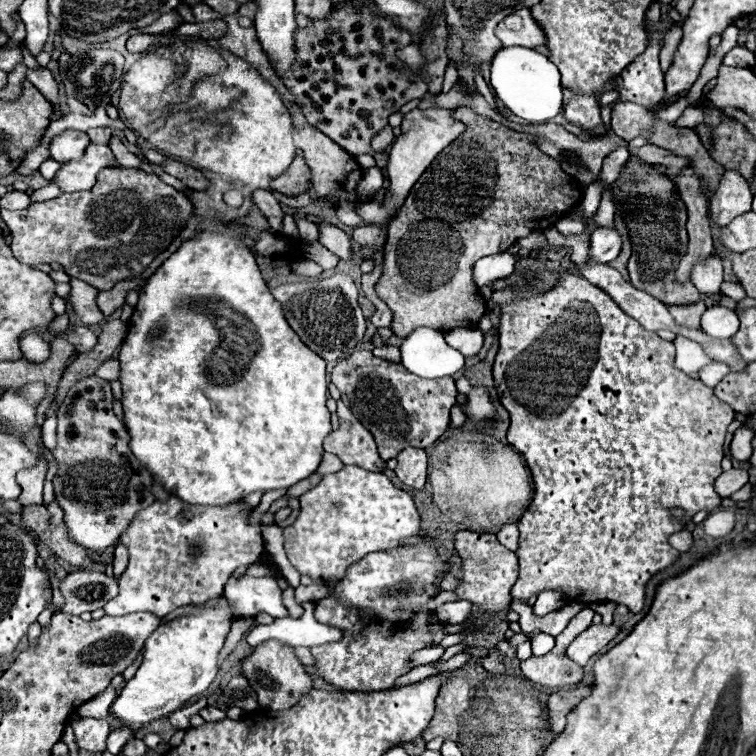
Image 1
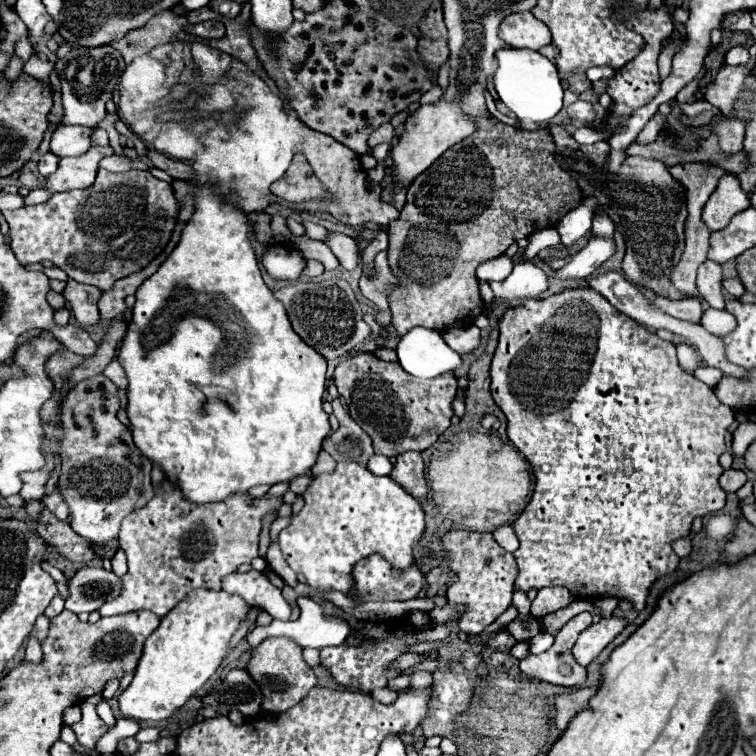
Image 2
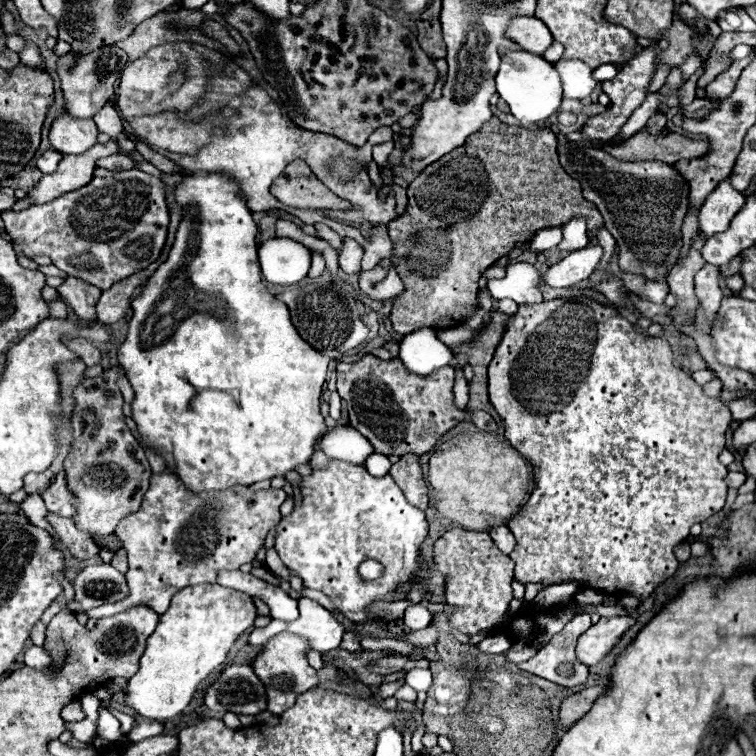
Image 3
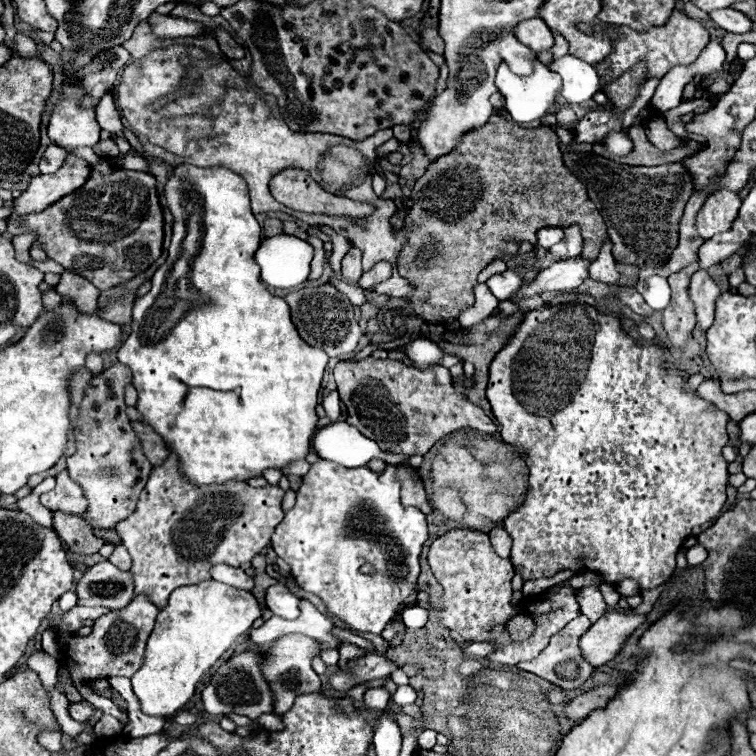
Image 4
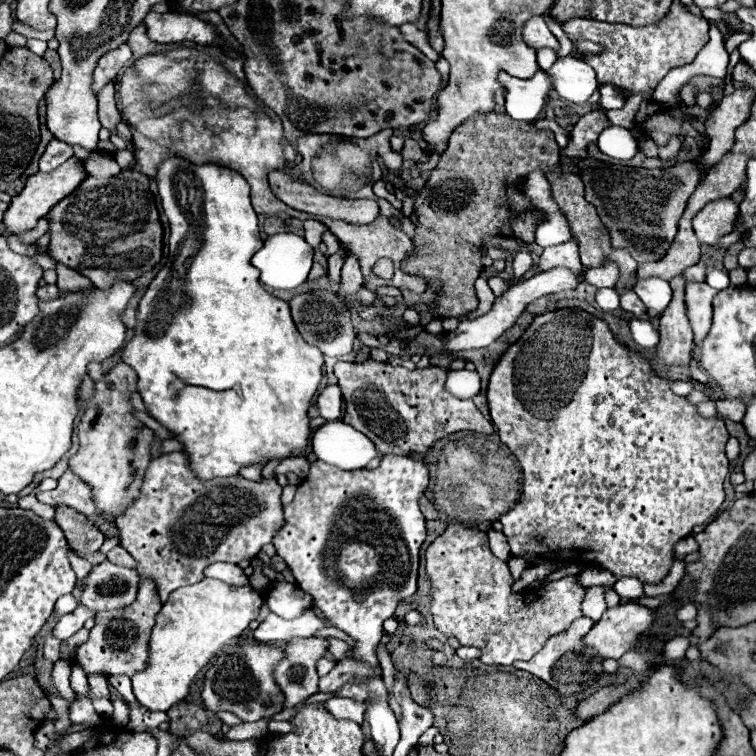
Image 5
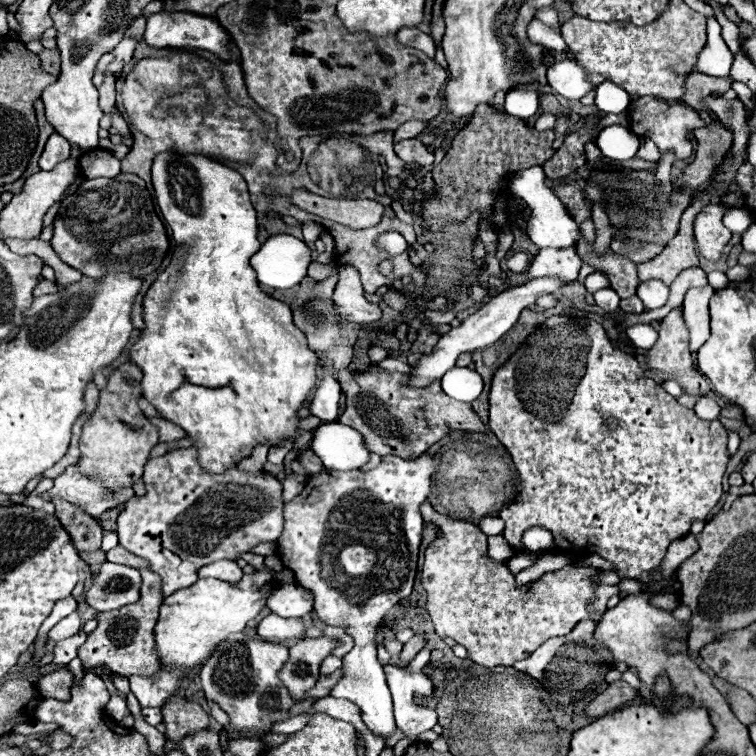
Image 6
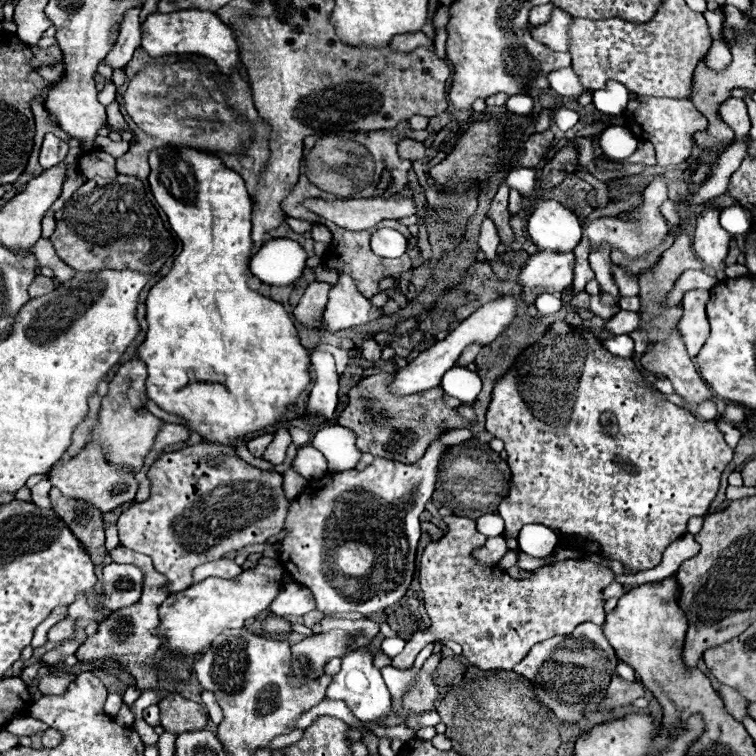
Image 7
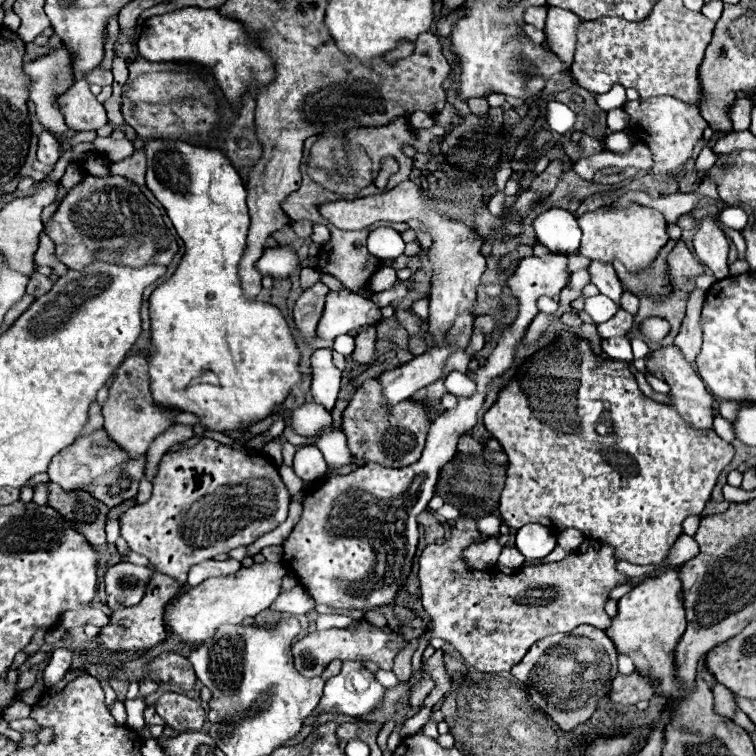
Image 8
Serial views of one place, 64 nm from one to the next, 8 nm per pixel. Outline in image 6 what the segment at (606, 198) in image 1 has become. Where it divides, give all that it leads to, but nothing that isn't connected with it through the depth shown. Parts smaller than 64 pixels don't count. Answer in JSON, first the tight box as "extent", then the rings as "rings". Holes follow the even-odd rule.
{"extent":[584,272,610,292],"rings":[[[592,272],[586,280],[584,280],[584,286],[590,290],[590,292],[596,292],[600,288],[610,288],[610,280],[608,280],[608,274],[606,272]]]}

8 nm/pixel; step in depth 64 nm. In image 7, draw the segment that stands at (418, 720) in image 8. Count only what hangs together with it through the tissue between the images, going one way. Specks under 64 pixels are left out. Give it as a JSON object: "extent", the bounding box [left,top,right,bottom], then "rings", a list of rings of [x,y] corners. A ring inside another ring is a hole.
{"extent":[363,722,416,743],"rings":[[[363,722],[363,724],[366,726],[366,728],[370,728],[370,730],[372,730],[379,738],[389,738],[390,741],[399,739],[406,743],[415,738],[416,734],[414,731],[411,731],[408,727],[404,726],[404,724],[390,727],[370,724],[368,722]]]}

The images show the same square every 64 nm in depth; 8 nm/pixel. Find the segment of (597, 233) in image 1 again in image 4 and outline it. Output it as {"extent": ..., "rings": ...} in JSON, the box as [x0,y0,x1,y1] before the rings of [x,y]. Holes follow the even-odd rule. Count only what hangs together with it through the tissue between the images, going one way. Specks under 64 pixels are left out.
{"extent":[518,256,592,296],"rings":[[[584,256],[554,262],[548,268],[544,268],[536,276],[536,280],[526,284],[518,294],[520,296],[534,296],[534,294],[542,294],[542,292],[574,290],[588,278],[590,264],[592,264],[592,260],[586,260]]]}

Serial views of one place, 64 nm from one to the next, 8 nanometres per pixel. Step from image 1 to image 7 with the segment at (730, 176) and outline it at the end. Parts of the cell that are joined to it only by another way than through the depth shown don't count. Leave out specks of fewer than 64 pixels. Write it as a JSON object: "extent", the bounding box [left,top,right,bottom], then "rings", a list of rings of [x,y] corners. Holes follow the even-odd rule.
{"extent":[694,208,732,278],"rings":[[[706,208],[696,218],[696,234],[694,234],[694,250],[700,260],[704,260],[708,266],[714,266],[718,272],[718,278],[726,278],[724,270],[720,270],[720,264],[726,258],[728,244],[732,236],[720,226],[718,222],[720,210],[718,208]]]}

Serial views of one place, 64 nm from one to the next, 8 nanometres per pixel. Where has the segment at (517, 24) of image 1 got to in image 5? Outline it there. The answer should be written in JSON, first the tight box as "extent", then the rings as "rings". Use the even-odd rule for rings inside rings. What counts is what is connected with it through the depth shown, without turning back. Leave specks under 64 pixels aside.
{"extent":[522,16,558,50],"rings":[[[534,16],[530,18],[524,28],[522,28],[522,40],[530,46],[530,48],[552,48],[558,50],[558,40],[556,36],[548,30],[546,22],[542,16]]]}

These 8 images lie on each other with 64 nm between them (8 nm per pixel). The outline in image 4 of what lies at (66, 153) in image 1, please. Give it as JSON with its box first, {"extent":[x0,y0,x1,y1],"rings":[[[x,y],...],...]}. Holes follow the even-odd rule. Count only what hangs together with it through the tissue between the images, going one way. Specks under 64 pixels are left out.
{"extent":[48,82,100,152],"rings":[[[70,82],[62,84],[62,98],[52,110],[48,136],[56,146],[74,152],[82,146],[94,146],[98,142],[100,126],[94,118],[94,110],[80,110],[78,98],[82,98],[82,90],[72,86]]]}

